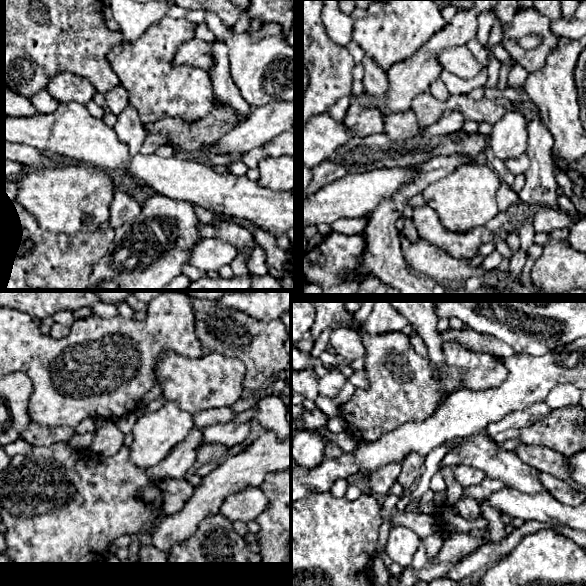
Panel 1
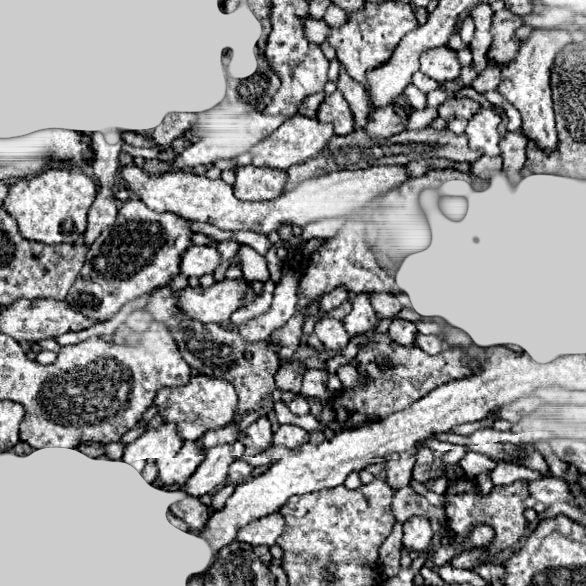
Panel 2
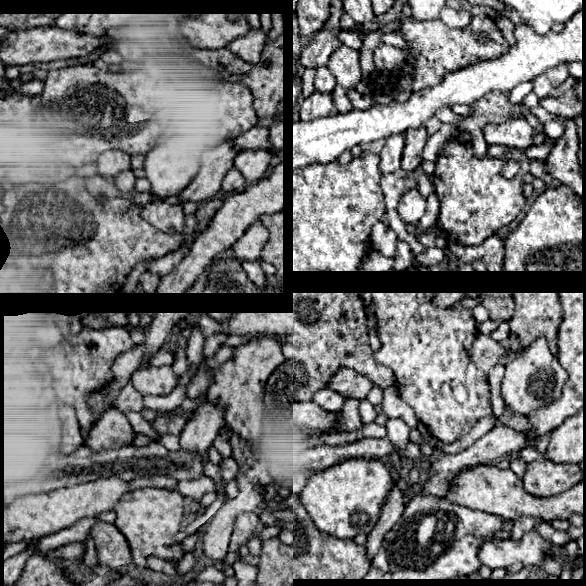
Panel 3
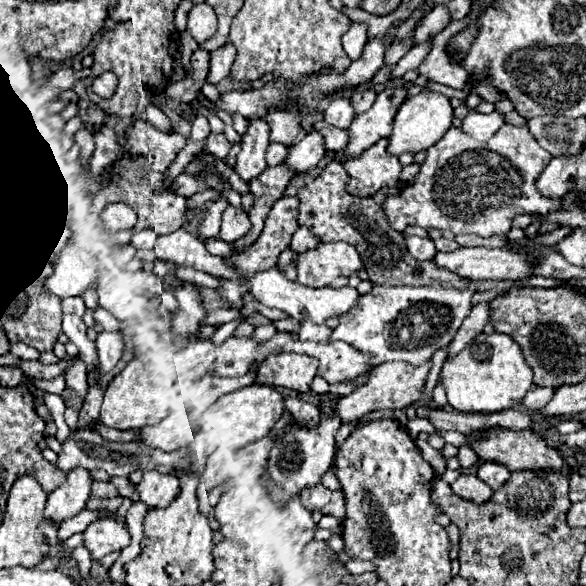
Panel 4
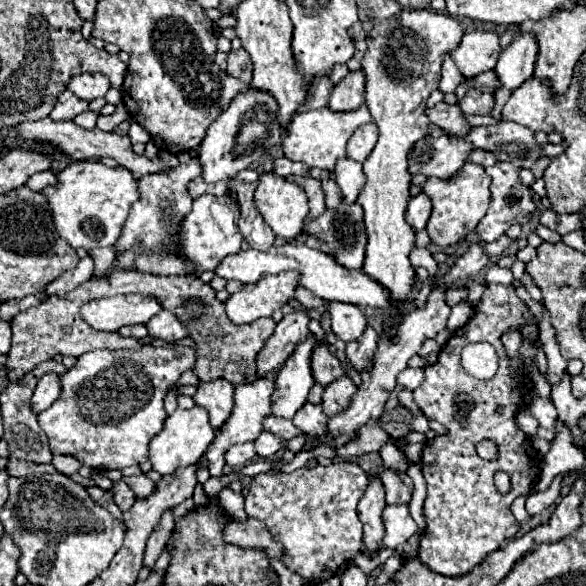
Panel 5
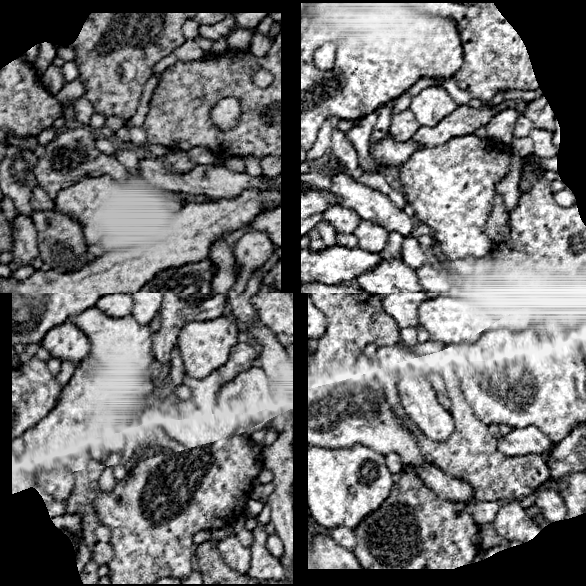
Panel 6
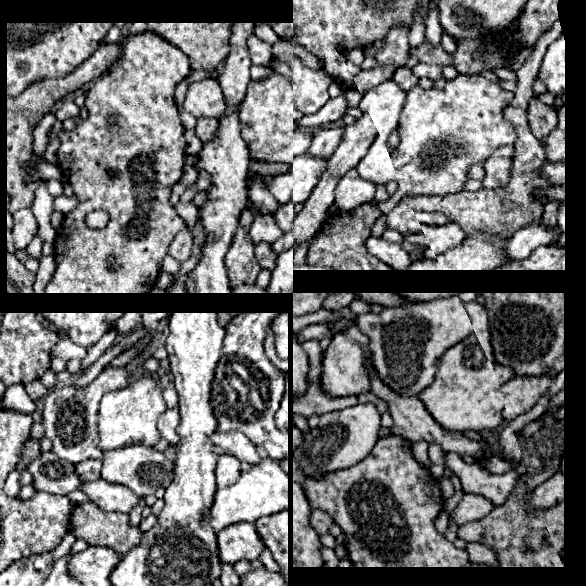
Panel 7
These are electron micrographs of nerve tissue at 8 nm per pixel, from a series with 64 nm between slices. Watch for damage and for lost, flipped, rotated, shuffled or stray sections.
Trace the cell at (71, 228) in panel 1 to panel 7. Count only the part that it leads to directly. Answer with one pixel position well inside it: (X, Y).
(470, 389)

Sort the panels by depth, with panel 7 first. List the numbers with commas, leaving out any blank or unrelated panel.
7, 6, 5, 4, 3, 2, 1

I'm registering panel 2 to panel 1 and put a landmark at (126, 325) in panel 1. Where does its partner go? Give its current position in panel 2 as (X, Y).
(115, 351)

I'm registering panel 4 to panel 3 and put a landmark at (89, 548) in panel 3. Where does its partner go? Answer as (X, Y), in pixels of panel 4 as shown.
(173, 319)

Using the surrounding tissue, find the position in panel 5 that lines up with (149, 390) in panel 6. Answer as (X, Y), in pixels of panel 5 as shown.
(270, 139)

